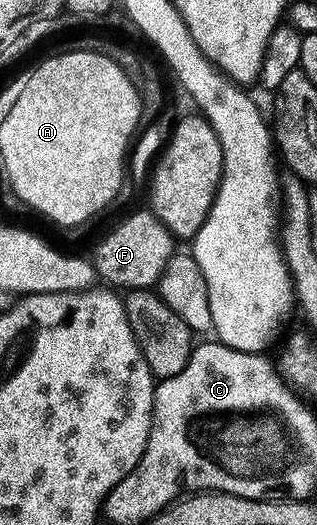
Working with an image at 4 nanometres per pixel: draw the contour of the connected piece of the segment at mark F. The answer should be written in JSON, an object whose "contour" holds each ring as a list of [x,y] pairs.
{"contour":[[[144,209],[127,215],[114,230],[107,231],[91,253],[96,277],[100,281],[102,278],[106,287],[121,292],[156,287],[161,273],[165,271],[165,265],[175,253],[175,239],[169,229],[157,219],[152,209]]]}

